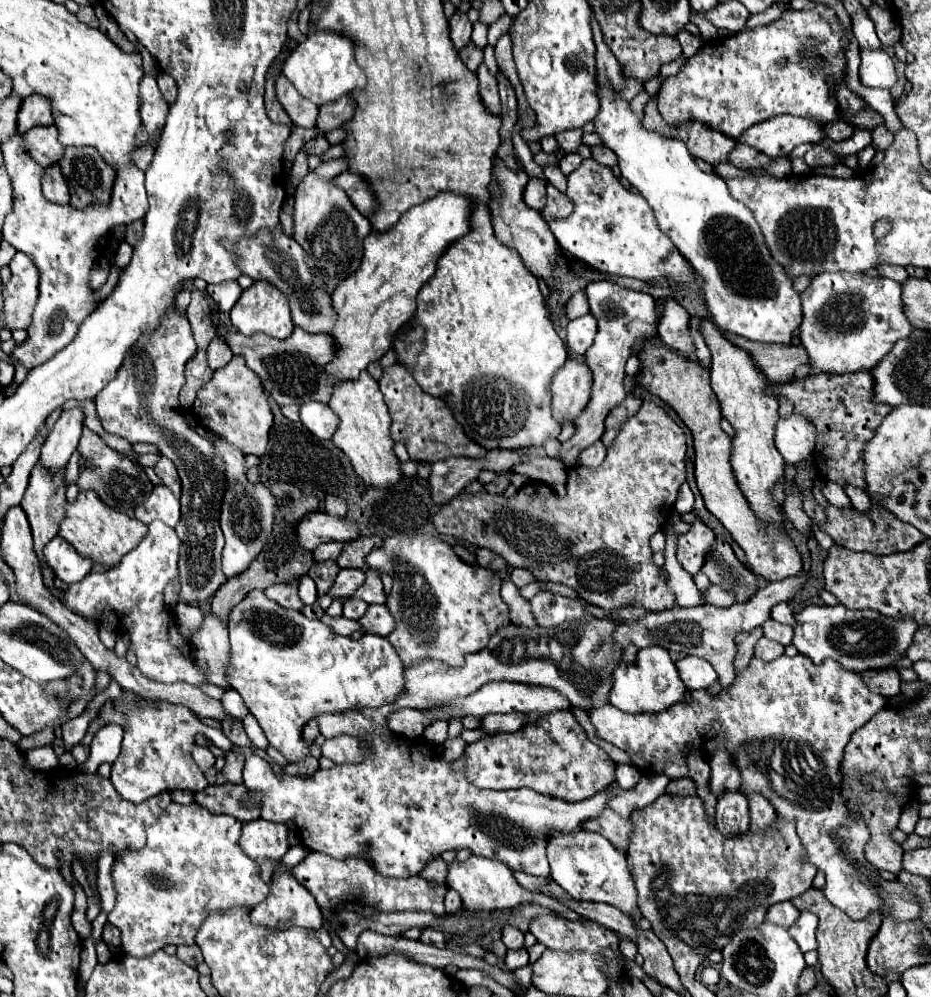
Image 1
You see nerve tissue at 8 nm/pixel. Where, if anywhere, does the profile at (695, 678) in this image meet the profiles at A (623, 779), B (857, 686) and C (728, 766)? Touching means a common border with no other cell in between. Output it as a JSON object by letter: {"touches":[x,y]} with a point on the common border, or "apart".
{"A":"apart","B":{"touches":[698,690]},"C":"apart"}

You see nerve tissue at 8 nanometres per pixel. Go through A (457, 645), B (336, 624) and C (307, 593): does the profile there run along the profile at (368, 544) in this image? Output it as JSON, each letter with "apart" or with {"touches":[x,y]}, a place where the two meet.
{"A":{"touches":[371,551]},"B":"apart","C":"apart"}

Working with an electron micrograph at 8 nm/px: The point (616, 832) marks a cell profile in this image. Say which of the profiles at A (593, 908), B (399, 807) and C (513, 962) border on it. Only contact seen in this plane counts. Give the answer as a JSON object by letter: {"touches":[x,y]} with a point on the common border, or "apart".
{"A":"apart","B":{"touches":[593,818]},"C":"apart"}

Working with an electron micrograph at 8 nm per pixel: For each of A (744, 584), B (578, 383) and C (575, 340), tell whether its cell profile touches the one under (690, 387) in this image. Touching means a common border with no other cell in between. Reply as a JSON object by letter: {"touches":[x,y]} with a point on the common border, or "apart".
{"A":{"touches":[753,571]},"B":"apart","C":"apart"}

